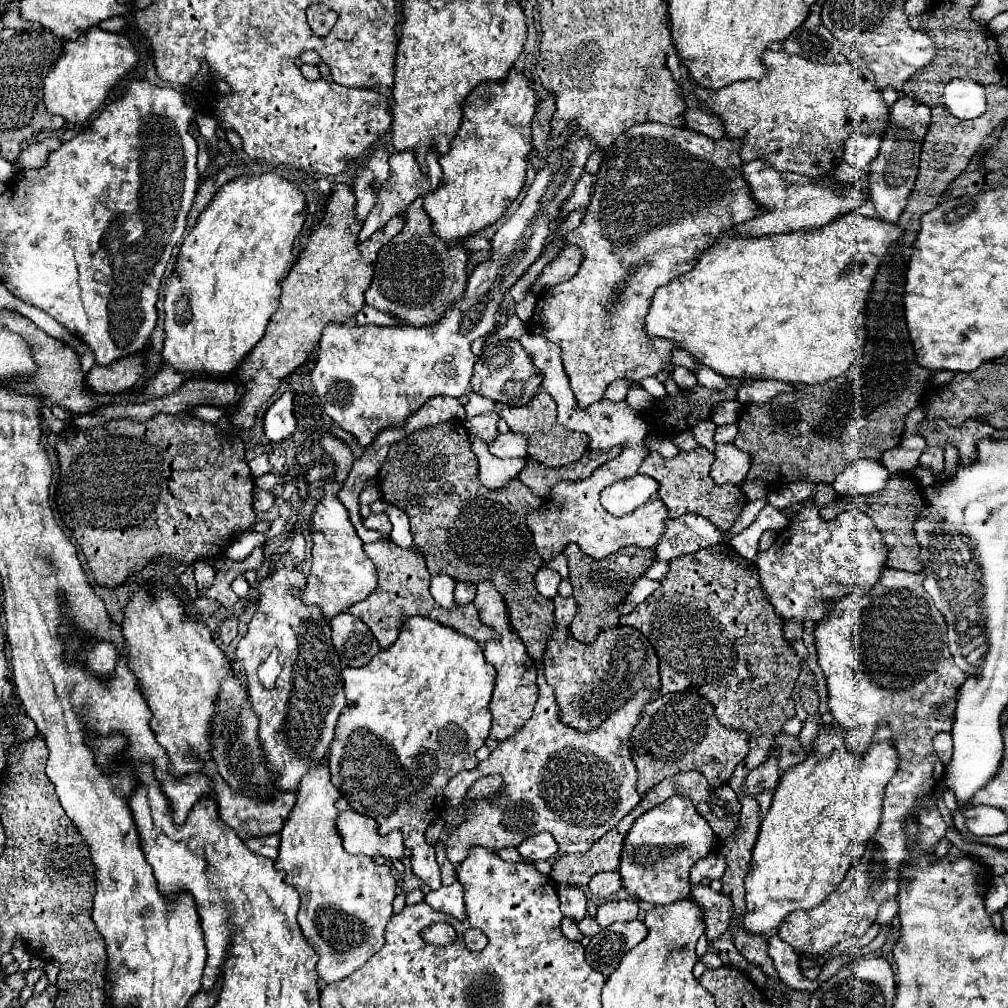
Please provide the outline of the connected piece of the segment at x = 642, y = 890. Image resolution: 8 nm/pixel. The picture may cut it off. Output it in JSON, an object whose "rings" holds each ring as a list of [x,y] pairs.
{"rings":[[[670,797],[648,813],[640,815],[624,841],[620,875],[622,885],[632,899],[652,905],[664,905],[690,895],[690,867],[714,851],[718,839],[686,797]]]}

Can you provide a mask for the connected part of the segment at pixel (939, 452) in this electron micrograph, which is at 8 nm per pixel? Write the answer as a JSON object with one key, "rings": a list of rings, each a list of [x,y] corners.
{"rings":[[[928,447],[924,455],[919,458],[919,465],[932,467],[936,475],[944,473],[944,449],[941,447]]]}

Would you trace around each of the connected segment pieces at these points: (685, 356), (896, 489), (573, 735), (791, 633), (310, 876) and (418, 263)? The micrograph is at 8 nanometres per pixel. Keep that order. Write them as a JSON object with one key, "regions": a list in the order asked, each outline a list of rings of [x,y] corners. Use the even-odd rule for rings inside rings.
{"regions":[[[[675,347],[672,351],[671,360],[677,357],[678,357],[678,363],[672,363],[673,365],[685,367],[688,370],[695,373],[696,361],[688,352],[684,351],[683,349],[680,349],[679,347]]],[[[894,473],[888,479],[884,493],[858,495],[858,497],[838,497],[832,505],[820,509],[820,515],[830,521],[842,511],[850,511],[850,509],[864,511],[868,517],[872,517],[872,521],[876,523],[876,527],[882,533],[884,543],[888,547],[886,567],[902,569],[902,571],[910,571],[910,573],[920,573],[922,569],[920,569],[920,563],[916,559],[916,553],[920,553],[920,549],[916,549],[916,539],[912,533],[912,519],[916,521],[916,509],[920,509],[920,505],[924,505],[924,493],[922,493],[922,487],[918,485],[918,481],[914,481],[910,477],[910,473],[902,473],[902,475]]],[[[540,661],[536,669],[540,695],[526,725],[512,737],[500,741],[488,759],[480,761],[470,771],[456,773],[446,785],[446,801],[466,815],[466,823],[446,841],[446,853],[454,865],[462,863],[472,847],[482,845],[496,853],[504,847],[518,847],[526,837],[540,831],[550,831],[562,853],[586,853],[592,843],[606,835],[640,803],[636,791],[638,773],[630,757],[630,733],[644,709],[642,705],[658,695],[658,691],[640,691],[620,711],[612,713],[600,729],[580,733],[568,729],[558,719],[554,689],[546,683]],[[492,773],[504,777],[500,793],[468,807],[464,793],[468,793],[474,781]]],[[[785,622],[784,637],[790,644],[795,641],[802,639],[803,625],[800,622]]],[[[326,757],[310,765],[306,777],[300,781],[296,789],[294,809],[280,831],[280,855],[276,859],[276,869],[284,871],[284,881],[292,885],[300,895],[300,911],[298,925],[302,927],[304,937],[320,955],[316,971],[322,979],[320,987],[350,977],[358,967],[362,967],[382,945],[384,945],[384,929],[392,917],[392,901],[396,897],[396,879],[388,865],[376,865],[366,855],[350,855],[342,847],[342,837],[336,829],[338,819],[338,801],[340,793],[330,781],[328,761]]],[[[422,199],[410,205],[404,213],[404,221],[402,231],[378,253],[374,279],[366,291],[366,303],[396,313],[396,317],[412,327],[426,327],[440,321],[444,309],[452,307],[452,303],[464,295],[468,255],[462,245],[448,249],[444,241],[438,241],[438,237],[430,233],[430,217],[426,217],[422,209]]]]}

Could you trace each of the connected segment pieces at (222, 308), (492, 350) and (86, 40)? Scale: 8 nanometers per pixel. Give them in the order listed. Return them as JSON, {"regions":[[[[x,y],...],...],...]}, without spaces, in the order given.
{"regions":[[[[274,173],[242,175],[242,177],[236,177],[228,183],[224,183],[224,187],[220,187],[216,191],[216,195],[208,203],[208,207],[200,213],[194,229],[184,237],[182,245],[178,247],[178,257],[176,257],[174,271],[172,271],[170,277],[166,277],[166,285],[164,285],[164,311],[166,311],[164,331],[166,331],[166,335],[164,335],[164,349],[162,349],[162,357],[164,357],[166,365],[170,365],[170,367],[174,367],[176,371],[182,371],[182,373],[192,371],[192,373],[212,373],[212,375],[232,375],[238,369],[238,365],[244,361],[244,357],[264,337],[266,323],[272,317],[272,313],[278,309],[280,285],[282,285],[286,273],[290,271],[292,263],[294,263],[292,243],[294,243],[296,235],[302,231],[304,221],[306,221],[306,195],[296,185],[292,185],[290,181],[286,181],[284,177],[278,177]]],[[[496,341],[486,343],[472,375],[472,391],[480,393],[482,397],[488,397],[496,403],[508,405],[508,407],[522,407],[526,405],[538,391],[542,383],[542,375],[534,367],[528,353],[524,353],[522,345],[518,341]]],[[[92,27],[86,35],[78,37],[76,41],[68,41],[64,45],[64,53],[60,55],[56,65],[48,71],[48,77],[44,79],[44,103],[46,103],[46,109],[50,113],[54,113],[54,115],[62,115],[70,123],[84,123],[106,101],[108,93],[116,87],[116,83],[138,67],[138,59],[140,59],[140,53],[130,43],[130,39],[126,35],[102,31],[100,27]]]]}

